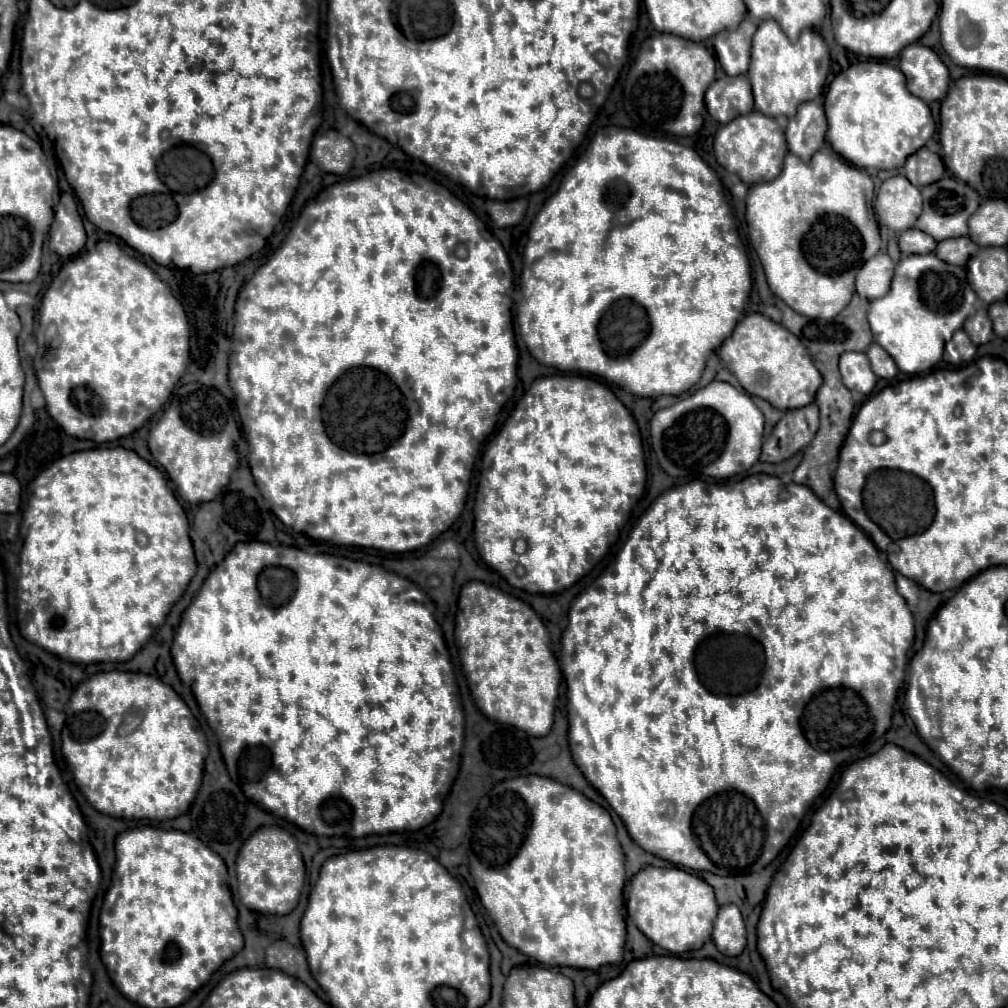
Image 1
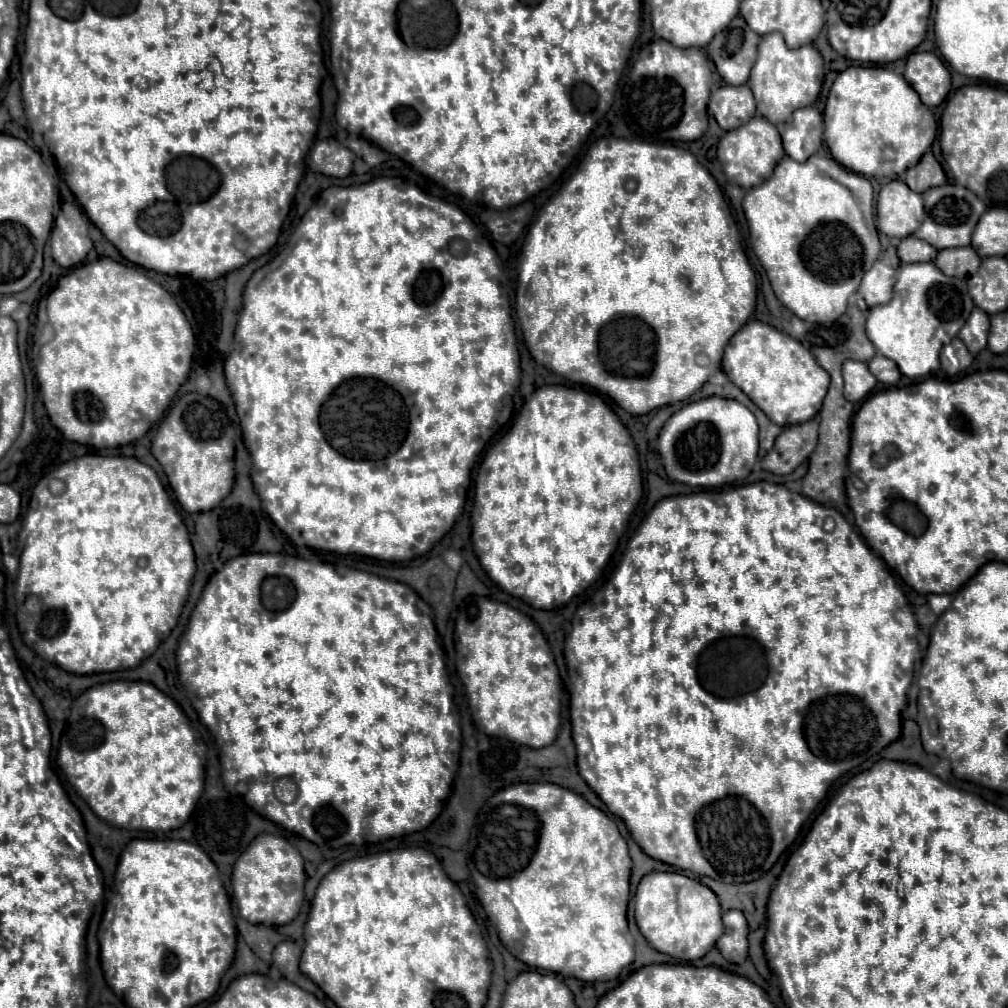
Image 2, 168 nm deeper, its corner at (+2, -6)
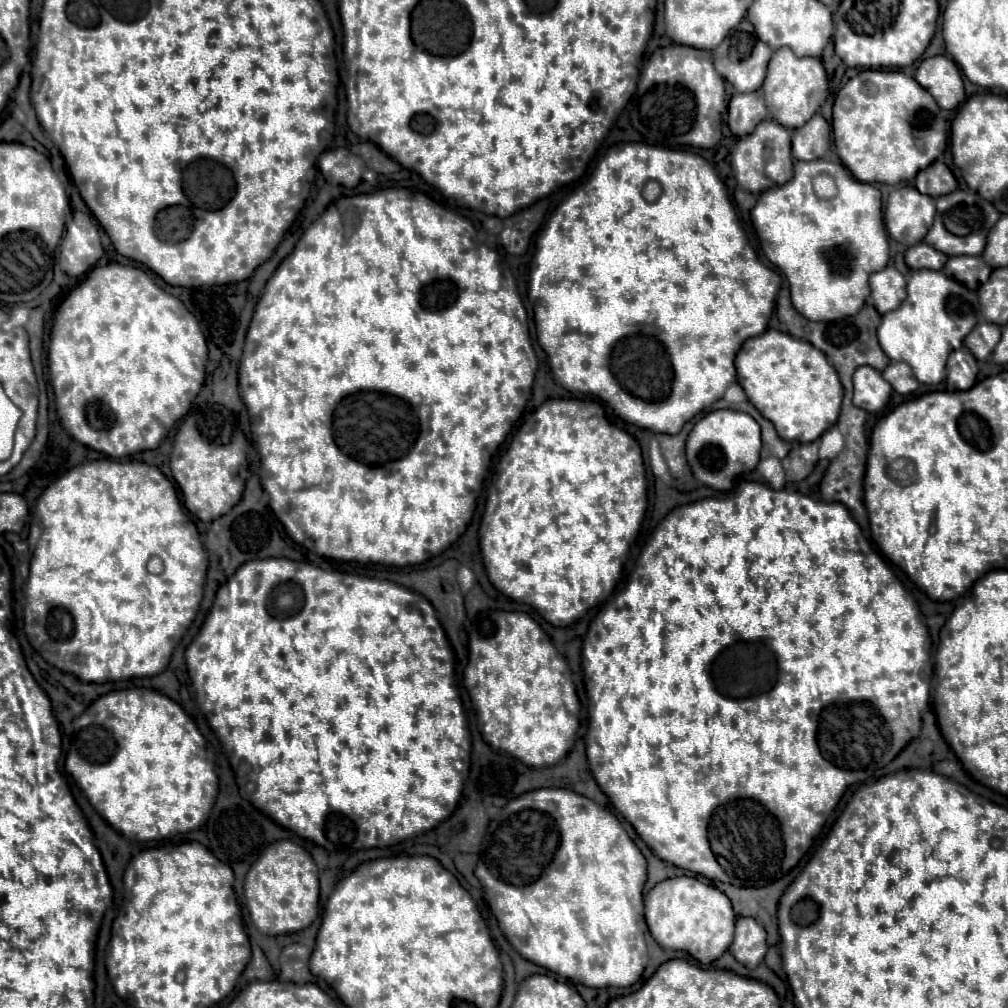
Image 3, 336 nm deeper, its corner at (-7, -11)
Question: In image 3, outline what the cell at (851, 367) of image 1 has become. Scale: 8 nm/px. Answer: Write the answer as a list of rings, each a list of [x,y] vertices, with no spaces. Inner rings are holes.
[[[858,368],[854,372],[854,404],[870,414],[884,410],[890,402],[892,386],[884,380],[884,376],[874,368]]]

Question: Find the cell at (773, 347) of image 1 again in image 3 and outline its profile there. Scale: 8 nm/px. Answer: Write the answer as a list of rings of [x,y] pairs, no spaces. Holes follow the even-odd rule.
[[[766,330],[760,336],[746,340],[736,356],[738,382],[744,388],[748,400],[758,412],[770,420],[782,440],[788,442],[814,442],[828,428],[832,428],[840,416],[842,384],[818,348],[806,340],[794,338],[778,330]]]

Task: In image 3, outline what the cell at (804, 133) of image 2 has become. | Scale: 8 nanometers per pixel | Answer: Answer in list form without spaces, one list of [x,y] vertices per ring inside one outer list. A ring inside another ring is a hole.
[[[816,114],[804,124],[802,128],[796,128],[792,134],[792,156],[796,160],[816,160],[822,158],[830,148],[830,126],[822,118],[822,114]]]

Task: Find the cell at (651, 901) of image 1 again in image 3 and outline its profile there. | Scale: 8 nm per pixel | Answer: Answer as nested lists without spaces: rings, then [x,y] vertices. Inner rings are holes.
[[[692,876],[658,882],[646,896],[646,924],[652,938],[666,950],[684,950],[702,964],[720,958],[732,944],[736,914],[730,898]]]

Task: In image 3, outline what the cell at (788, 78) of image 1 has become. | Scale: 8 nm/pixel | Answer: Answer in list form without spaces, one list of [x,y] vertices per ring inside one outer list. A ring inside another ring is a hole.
[[[780,48],[774,52],[768,64],[768,76],[762,86],[766,106],[772,118],[784,128],[800,128],[806,124],[822,106],[828,94],[828,78],[820,58],[798,58],[790,48]]]

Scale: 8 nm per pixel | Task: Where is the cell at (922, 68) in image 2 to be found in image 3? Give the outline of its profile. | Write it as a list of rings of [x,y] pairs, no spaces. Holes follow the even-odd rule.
[[[932,56],[922,60],[914,78],[944,110],[954,110],[966,98],[960,70],[954,60],[946,56]]]

